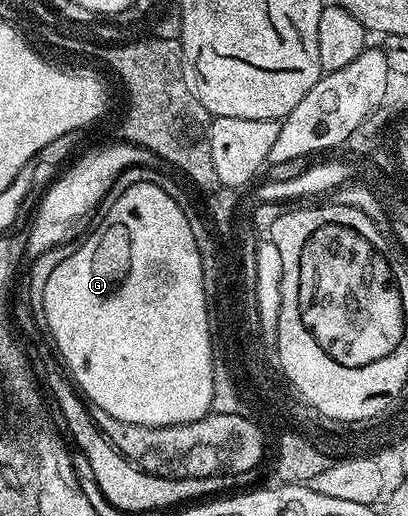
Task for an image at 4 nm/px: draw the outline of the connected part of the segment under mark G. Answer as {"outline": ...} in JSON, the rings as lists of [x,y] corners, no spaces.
{"outline":[[[144,182],[128,187],[120,200],[113,204],[113,210],[102,221],[97,222],[82,242],[80,251],[57,266],[52,275],[48,275],[47,287],[44,288],[44,315],[48,319],[50,333],[54,337],[57,356],[64,362],[74,384],[84,394],[85,400],[95,410],[107,413],[122,422],[123,425],[143,425],[156,428],[165,425],[187,425],[207,416],[213,403],[213,343],[209,333],[209,311],[206,310],[204,275],[202,274],[200,251],[193,238],[187,210],[178,205],[172,195],[166,195],[152,183]]]}

